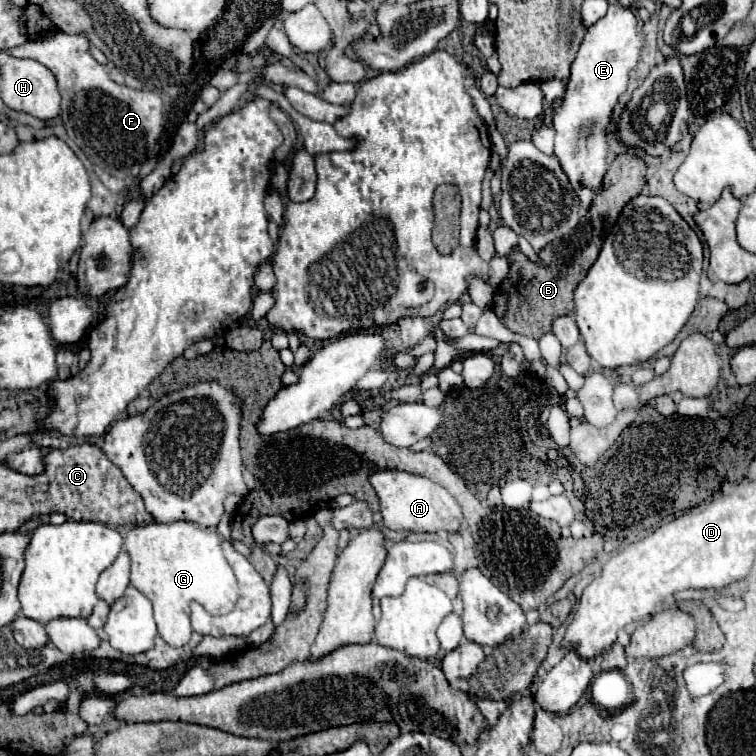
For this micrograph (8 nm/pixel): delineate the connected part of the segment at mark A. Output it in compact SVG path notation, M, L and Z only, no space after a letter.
M385 470L371 474L371 484L381 500L381 514L387 528L405 532L459 532L463 520L461 508L453 496L433 480L399 470Z

